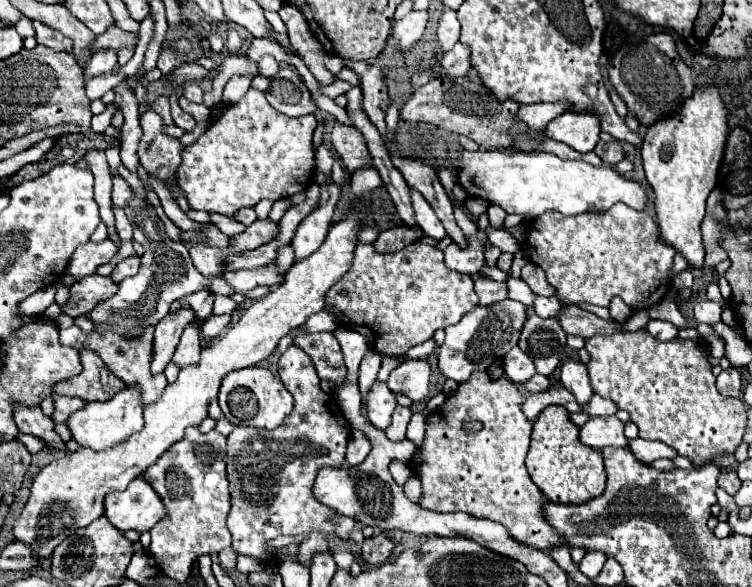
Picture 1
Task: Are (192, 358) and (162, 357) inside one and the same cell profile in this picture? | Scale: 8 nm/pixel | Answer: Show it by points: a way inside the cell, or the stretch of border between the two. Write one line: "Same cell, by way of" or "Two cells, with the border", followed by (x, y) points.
Two cells, with the border (172, 360), (176, 347), (180, 342), (181, 334), (184, 332), (184, 329), (191, 322), (193, 322)

